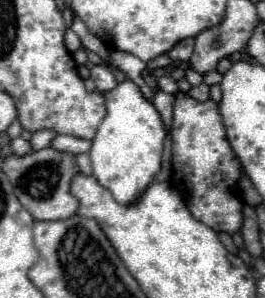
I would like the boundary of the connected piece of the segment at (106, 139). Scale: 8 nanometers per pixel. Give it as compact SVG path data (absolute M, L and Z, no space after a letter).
M125 79L115 89L107 91L105 105L107 115L97 129L93 147L89 151L89 157L93 161L93 175L103 187L113 193L115 201L119 201L121 205L129 205L139 199L139 195L159 173L167 129L155 105L131 79Z

